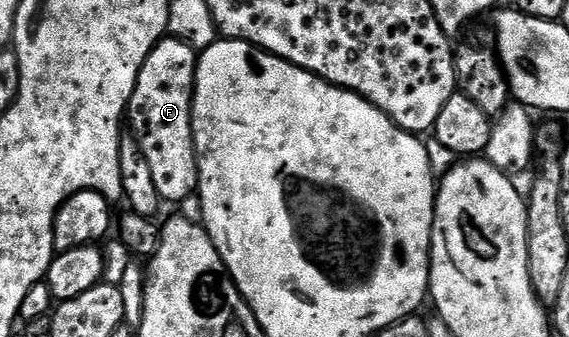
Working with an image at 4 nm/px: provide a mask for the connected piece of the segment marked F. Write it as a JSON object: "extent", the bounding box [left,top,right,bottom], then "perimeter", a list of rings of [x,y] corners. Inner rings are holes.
{"extent":[130,38,199,204],"perimeter":[[[161,38],[148,60],[144,60],[144,68],[140,68],[134,95],[130,98],[131,107],[142,109],[142,155],[152,171],[156,192],[160,192],[166,204],[181,204],[188,196],[198,193],[198,153],[192,128],[198,56],[199,51],[180,38]]]}

